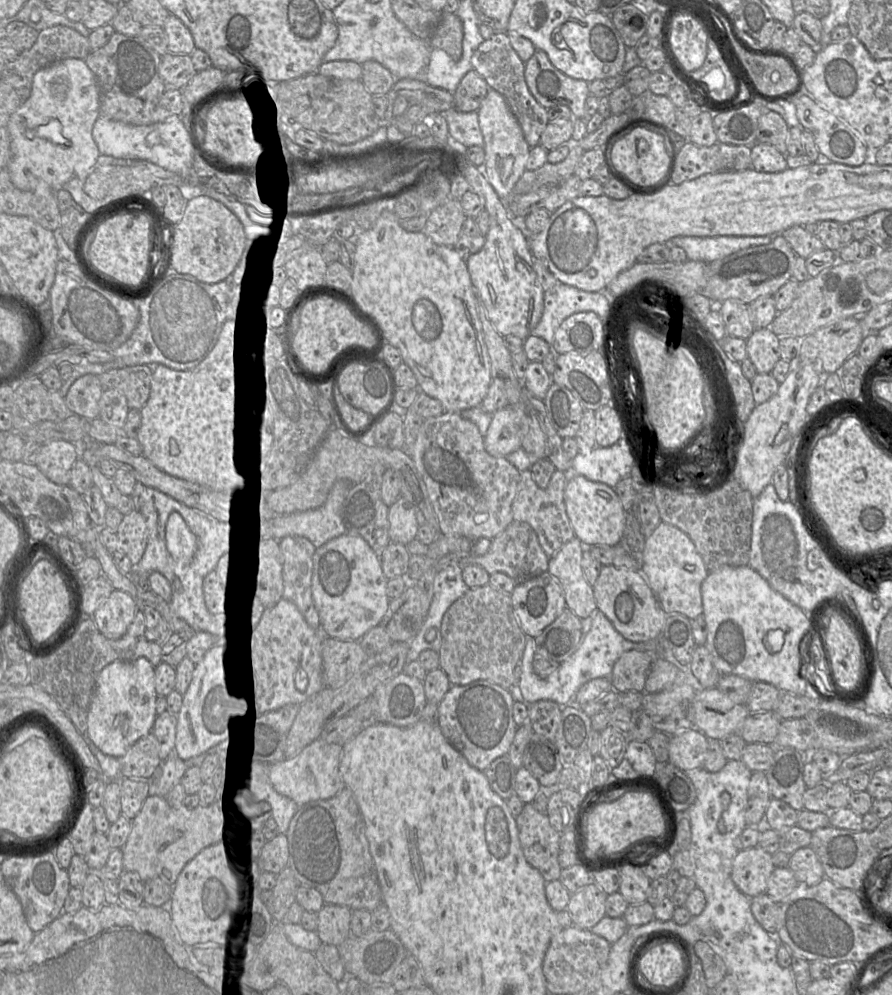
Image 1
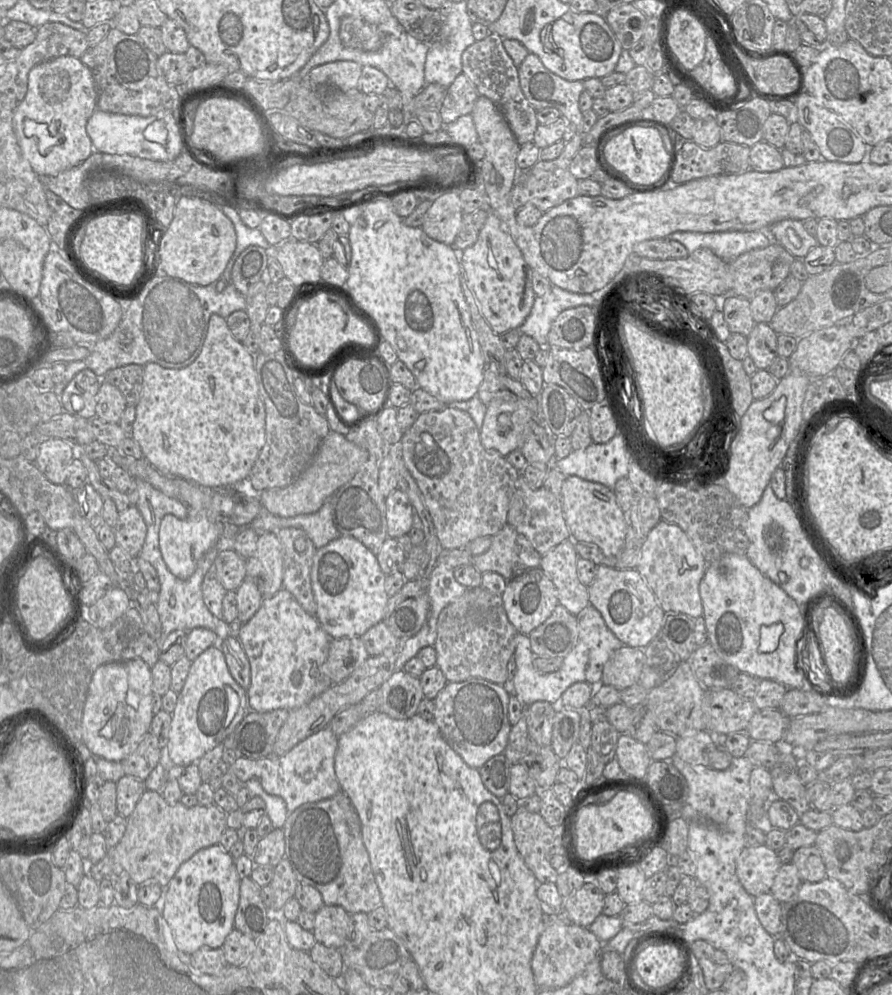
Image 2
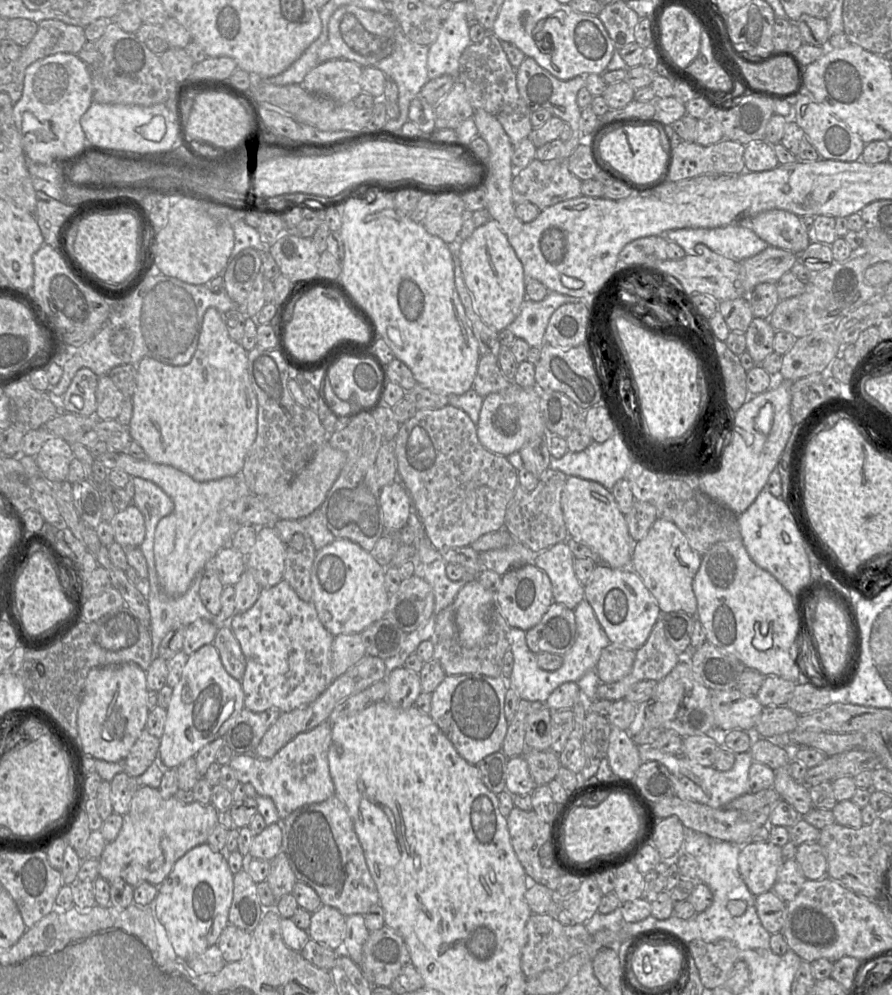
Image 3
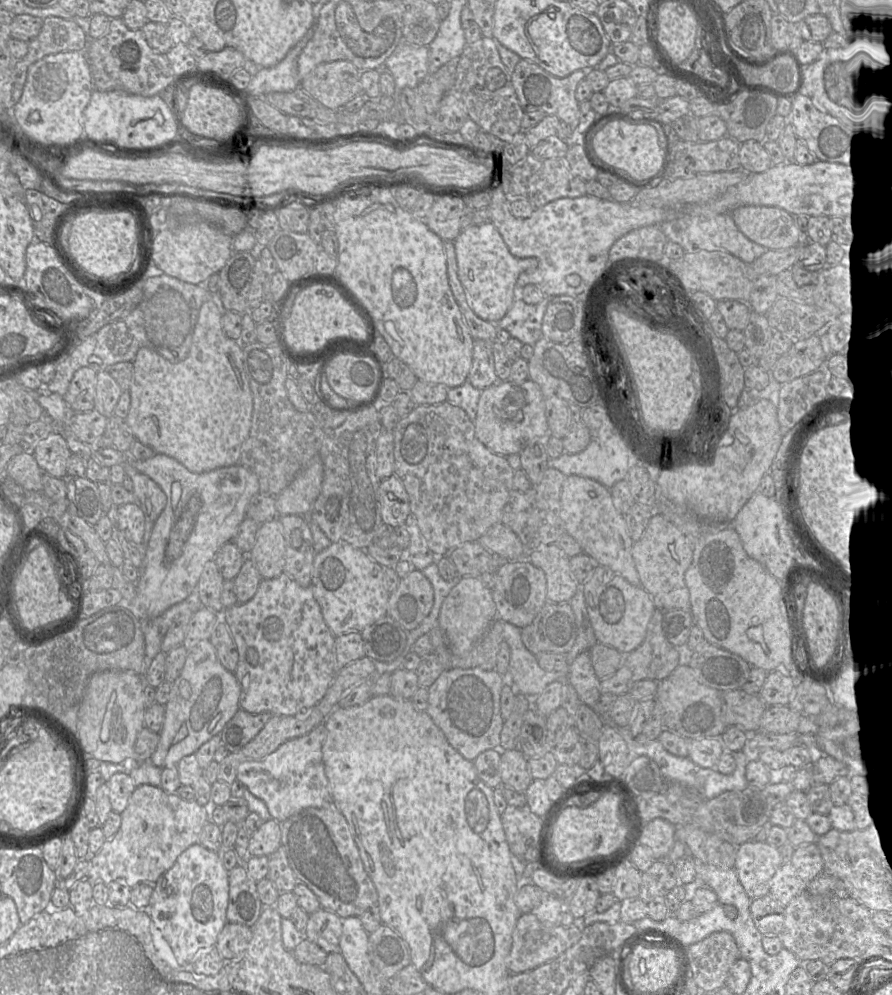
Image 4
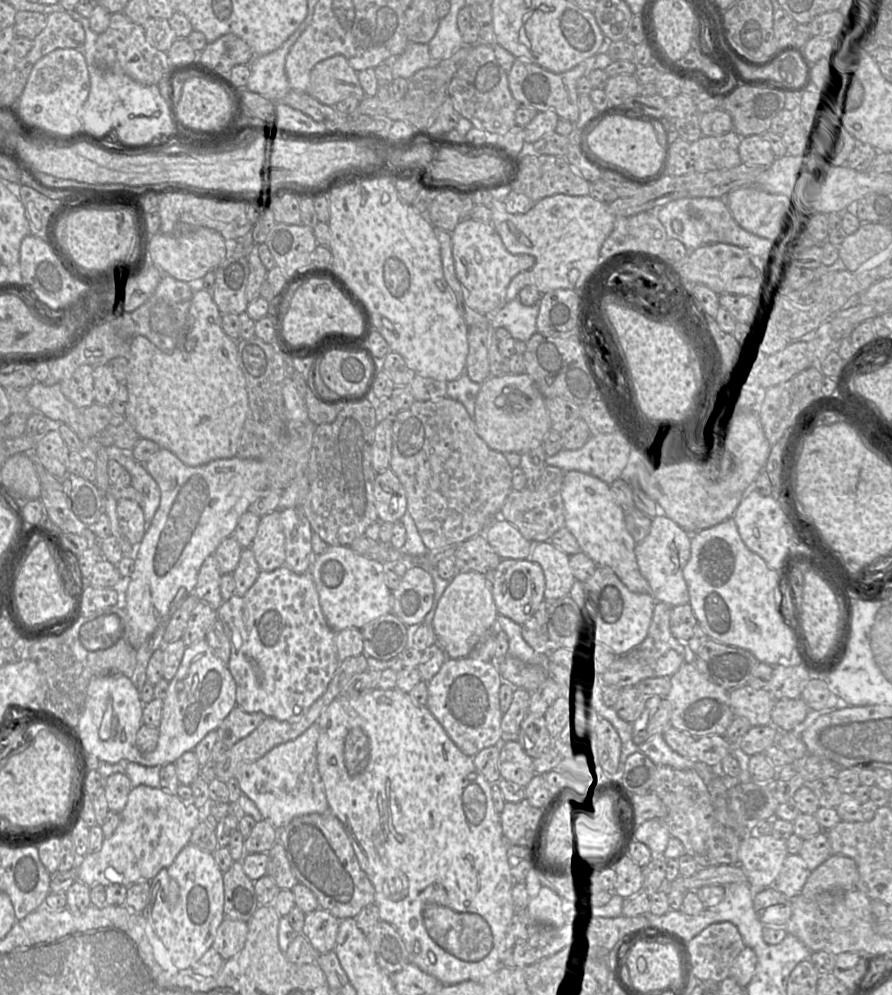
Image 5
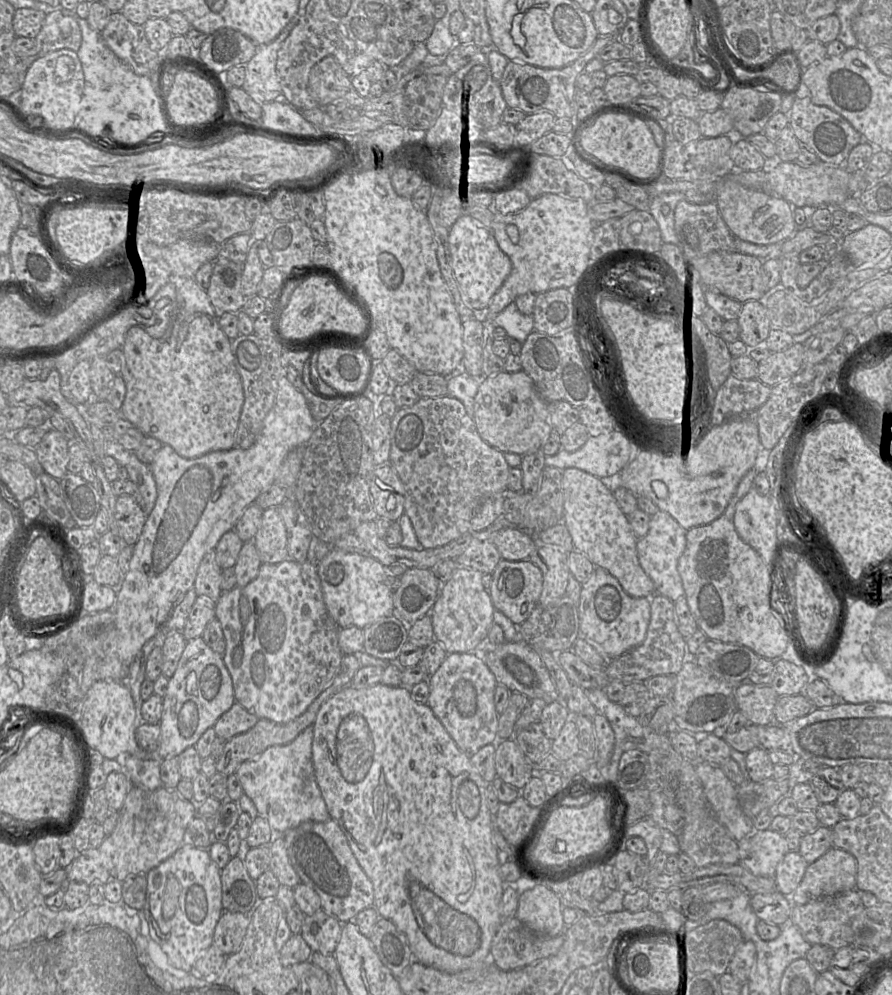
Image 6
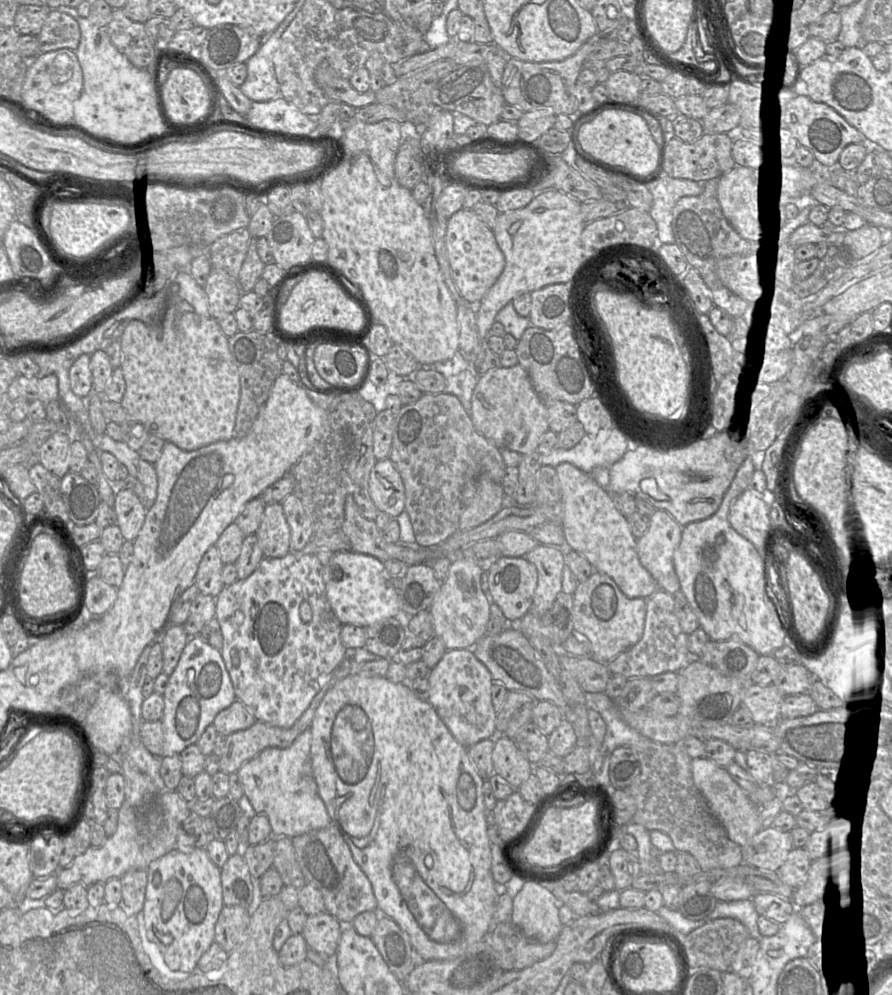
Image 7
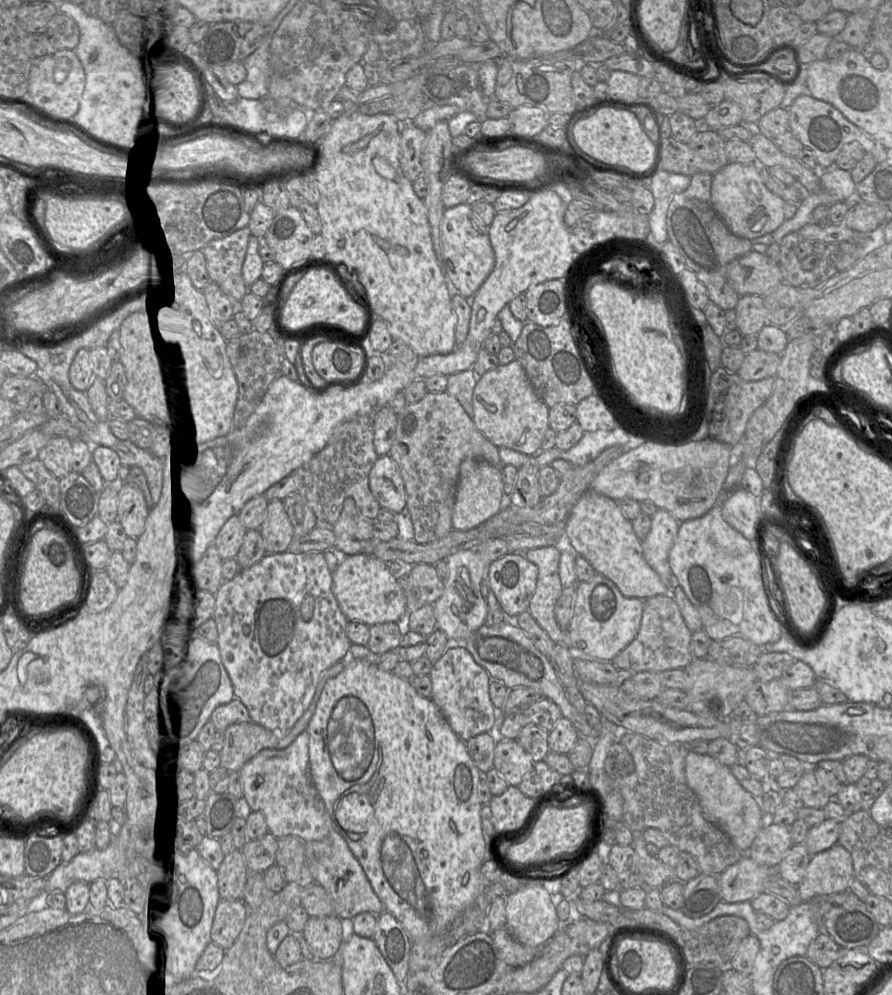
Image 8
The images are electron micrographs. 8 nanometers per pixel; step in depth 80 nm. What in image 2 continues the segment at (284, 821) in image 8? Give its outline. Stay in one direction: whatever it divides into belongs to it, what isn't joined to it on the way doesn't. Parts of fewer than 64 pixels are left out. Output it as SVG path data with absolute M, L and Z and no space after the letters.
M328 727L299 742L283 756L268 756L261 759L238 757L228 767L243 784L258 779L263 789L281 797L289 813L306 803L314 803L335 796L341 787L335 771L335 755L338 737Z

